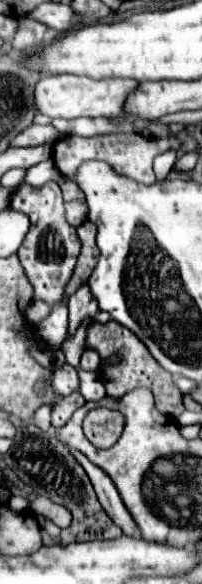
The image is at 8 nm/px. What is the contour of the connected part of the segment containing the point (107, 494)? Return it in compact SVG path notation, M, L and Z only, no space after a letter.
M69 447L69 451L71 451L71 455L83 465L85 473L89 475L89 479L91 479L91 483L93 483L93 487L95 487L95 493L97 493L103 509L107 511L107 515L123 529L125 535L133 535L133 533L135 533L135 521L133 521L133 517L129 515L129 511L125 509L125 505L123 505L123 501L121 501L121 495L119 495L117 487L113 485L111 477L109 477L103 469L99 469L97 465L93 465L81 451L71 449L71 447Z

